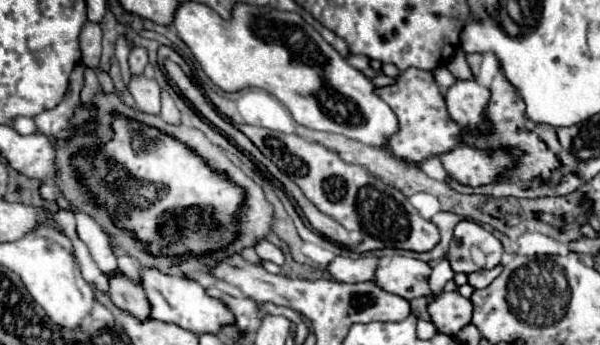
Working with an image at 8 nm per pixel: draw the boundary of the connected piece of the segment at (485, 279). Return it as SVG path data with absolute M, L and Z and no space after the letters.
M502 264L496 266L496 268L492 268L492 270L478 270L478 272L472 272L472 274L468 274L468 284L470 284L472 288L476 288L476 290L486 288L500 272L502 272Z

